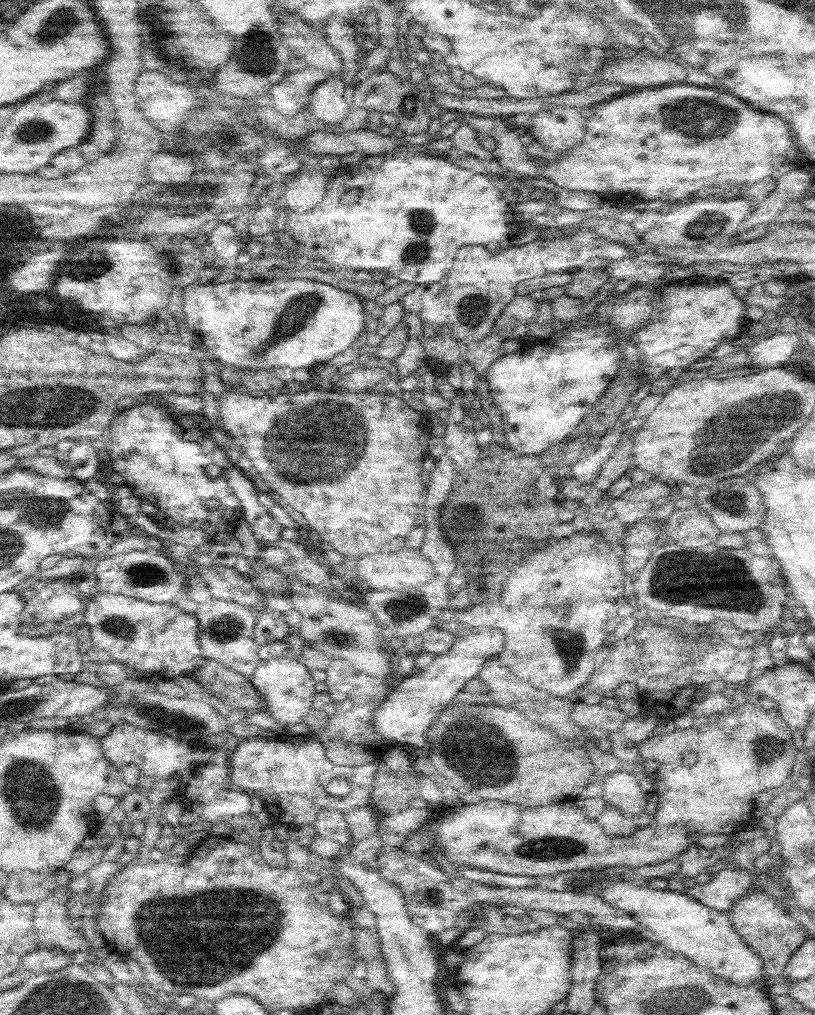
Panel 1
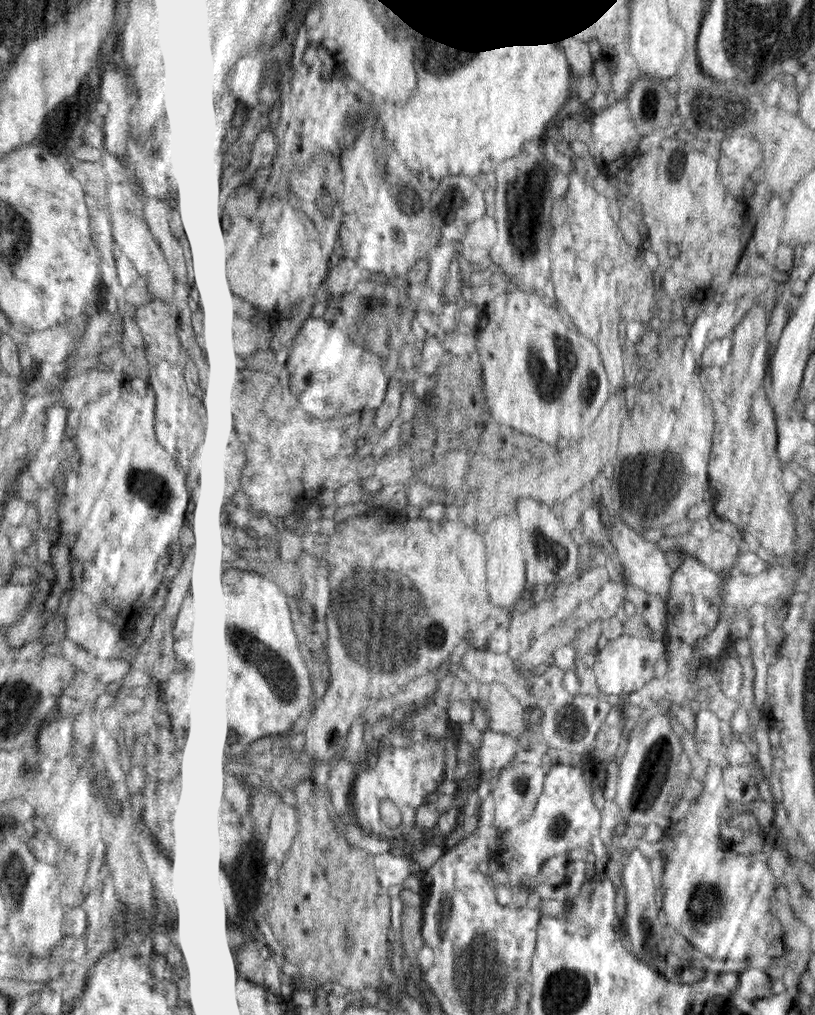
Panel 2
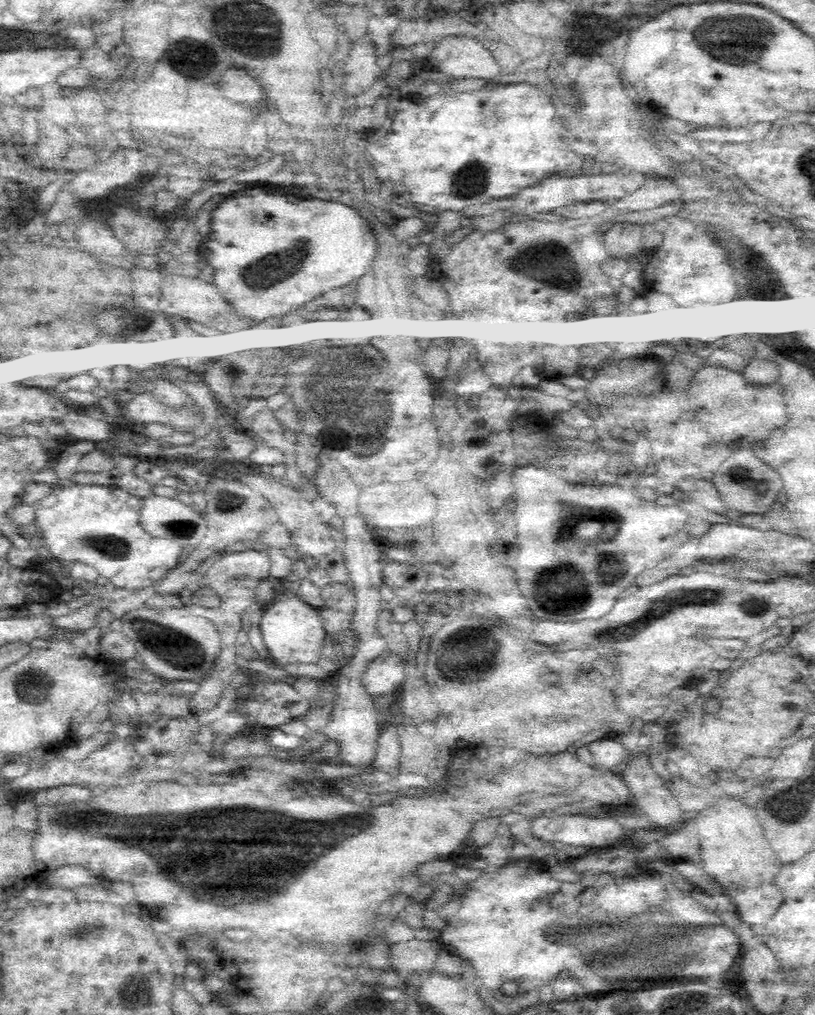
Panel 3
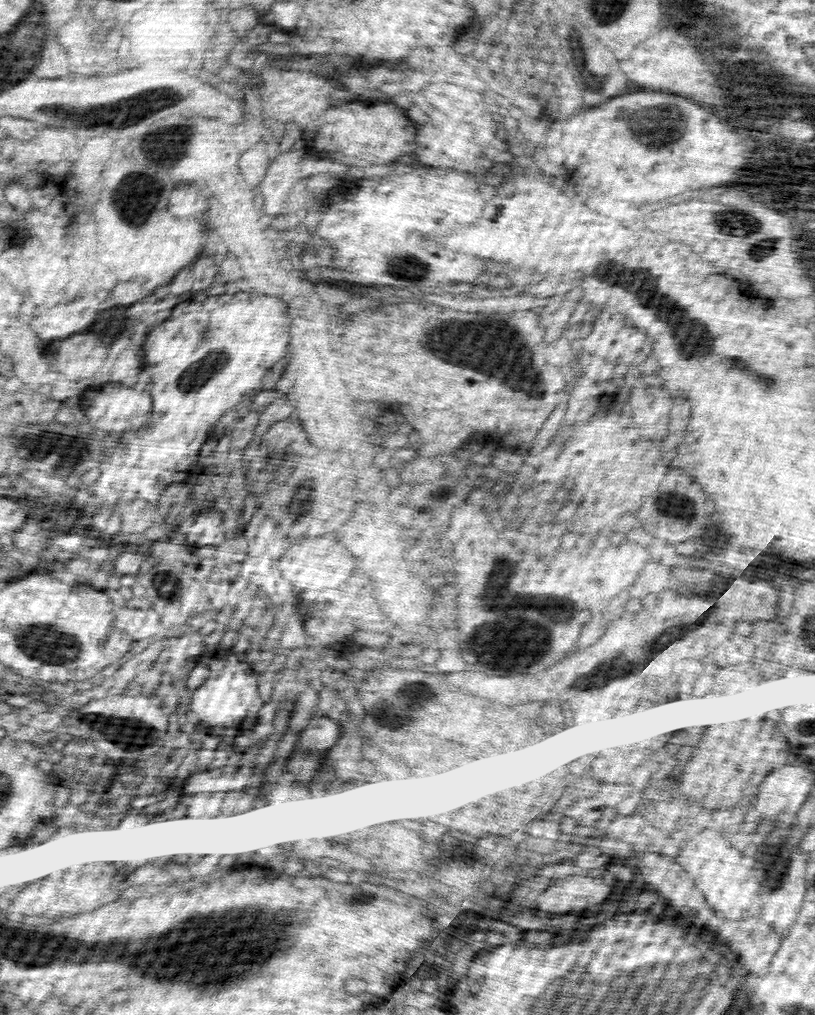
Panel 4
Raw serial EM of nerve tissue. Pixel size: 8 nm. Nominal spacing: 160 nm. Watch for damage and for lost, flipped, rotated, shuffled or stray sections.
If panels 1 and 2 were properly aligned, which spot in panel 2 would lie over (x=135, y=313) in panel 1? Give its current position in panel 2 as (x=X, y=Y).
(x=250, y=804)

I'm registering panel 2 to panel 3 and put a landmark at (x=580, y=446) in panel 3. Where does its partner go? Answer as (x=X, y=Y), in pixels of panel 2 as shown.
(x=445, y=376)

